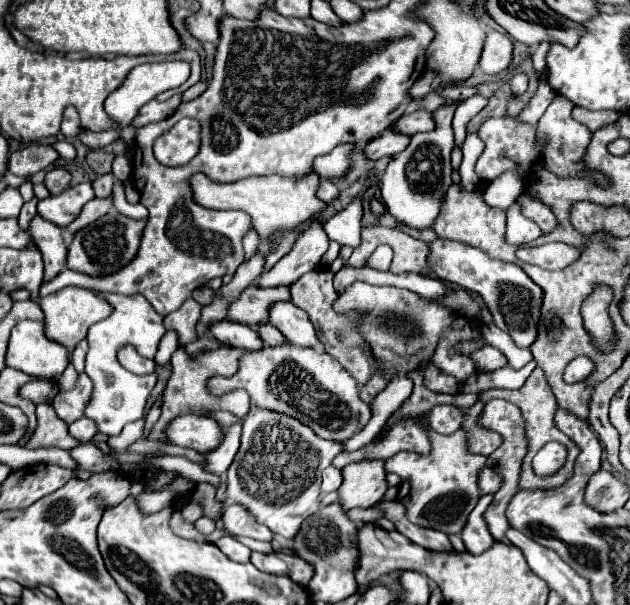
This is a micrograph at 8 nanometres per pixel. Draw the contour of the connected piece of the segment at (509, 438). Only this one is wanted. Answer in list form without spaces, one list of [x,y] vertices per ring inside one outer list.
[[[491,400],[489,406],[485,406],[483,414],[481,414],[481,424],[485,428],[491,428],[495,432],[499,432],[503,436],[503,444],[489,456],[489,466],[499,472],[505,480],[505,484],[501,486],[501,490],[495,494],[495,500],[493,504],[489,506],[489,512],[485,512],[485,520],[489,524],[489,530],[493,532],[495,540],[501,540],[509,528],[509,520],[505,516],[505,510],[507,510],[507,504],[511,502],[511,498],[521,490],[519,488],[519,474],[521,474],[521,464],[523,464],[523,458],[527,454],[527,436],[525,436],[525,420],[521,416],[521,410],[511,404],[511,402],[505,402],[505,400]]]

